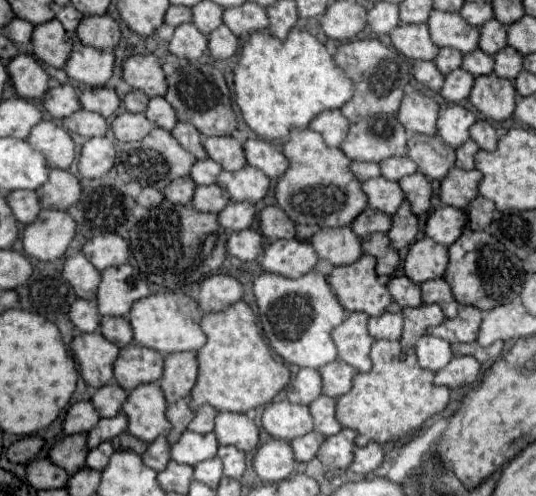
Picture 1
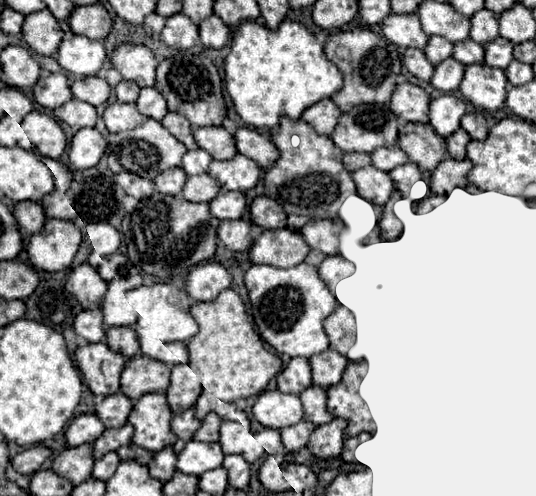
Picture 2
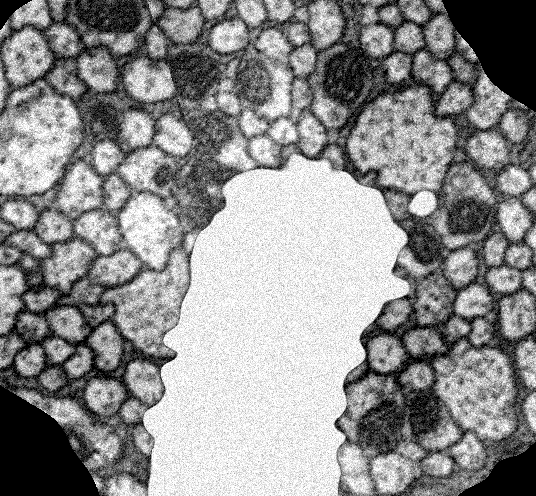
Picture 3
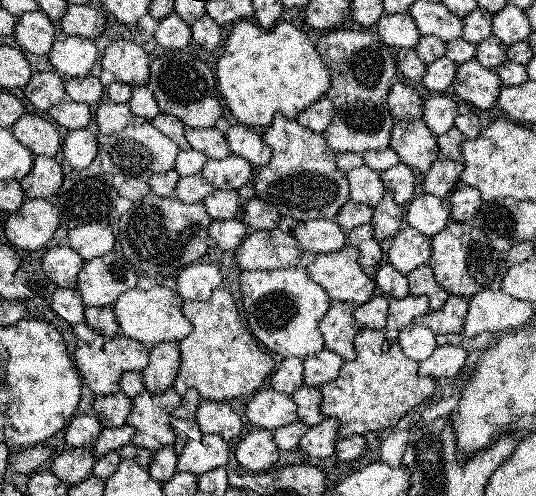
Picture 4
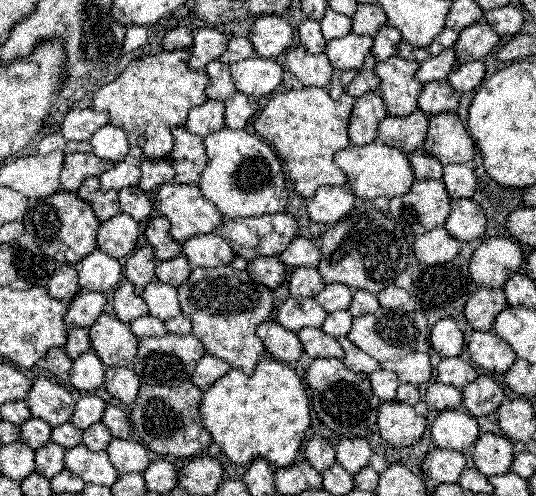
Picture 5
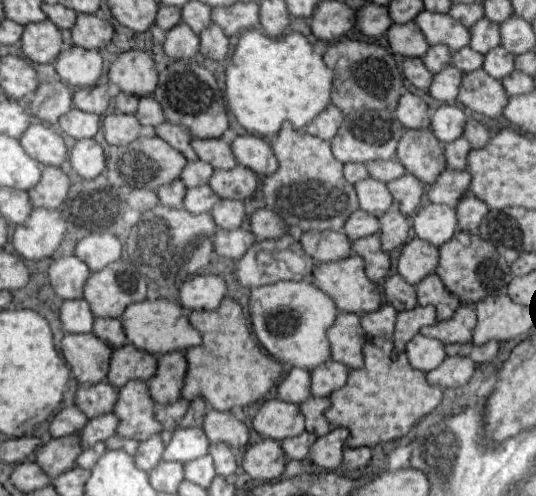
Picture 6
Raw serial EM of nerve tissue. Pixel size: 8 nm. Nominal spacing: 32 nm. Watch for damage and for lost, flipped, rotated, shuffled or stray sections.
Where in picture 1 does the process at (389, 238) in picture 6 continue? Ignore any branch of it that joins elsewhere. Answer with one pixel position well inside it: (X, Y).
(405, 228)

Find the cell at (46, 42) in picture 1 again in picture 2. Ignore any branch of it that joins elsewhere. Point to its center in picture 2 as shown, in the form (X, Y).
(43, 33)

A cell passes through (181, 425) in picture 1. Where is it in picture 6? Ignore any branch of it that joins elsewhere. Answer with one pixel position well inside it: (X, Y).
(169, 415)

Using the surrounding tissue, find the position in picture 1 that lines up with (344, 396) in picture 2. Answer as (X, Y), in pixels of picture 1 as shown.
(351, 406)

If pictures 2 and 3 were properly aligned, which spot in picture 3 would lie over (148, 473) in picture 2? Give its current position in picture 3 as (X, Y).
(25, 294)

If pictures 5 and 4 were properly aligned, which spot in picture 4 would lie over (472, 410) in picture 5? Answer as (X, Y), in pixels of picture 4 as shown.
(53, 76)

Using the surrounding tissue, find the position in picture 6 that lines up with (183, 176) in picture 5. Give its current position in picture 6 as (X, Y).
(353, 320)

